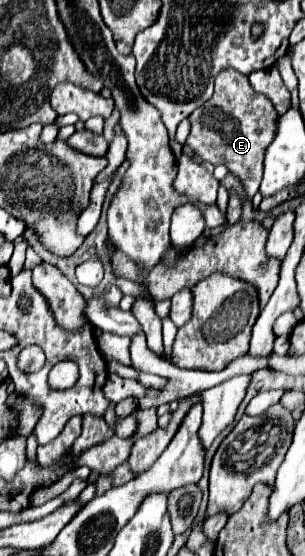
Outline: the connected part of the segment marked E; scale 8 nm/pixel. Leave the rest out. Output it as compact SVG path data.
M224 69L216 77L214 95L188 115L190 135L186 143L202 161L228 167L228 171L236 175L244 185L246 197L252 199L262 181L264 151L274 139L276 117L278 113L272 107L270 99L256 93L246 75L238 73L236 69Z

